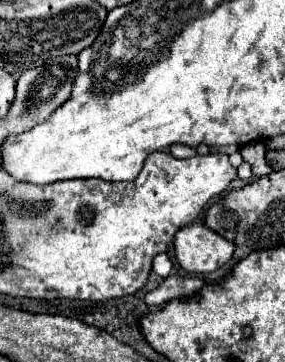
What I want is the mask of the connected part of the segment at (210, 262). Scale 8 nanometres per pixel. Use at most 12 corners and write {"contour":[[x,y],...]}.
{"contour":[[202,223],[182,227],[174,253],[184,271],[224,267],[234,245]]}

